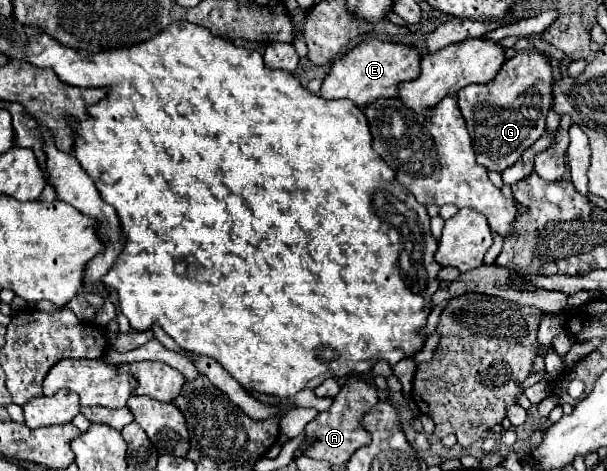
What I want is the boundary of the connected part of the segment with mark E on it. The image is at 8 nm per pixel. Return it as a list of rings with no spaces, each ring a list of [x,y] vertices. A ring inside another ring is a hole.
[[[362,41],[358,47],[336,59],[322,83],[322,99],[352,99],[358,107],[366,107],[374,101],[396,97],[396,85],[416,79],[420,73],[420,55],[414,47],[392,45],[390,41]]]

